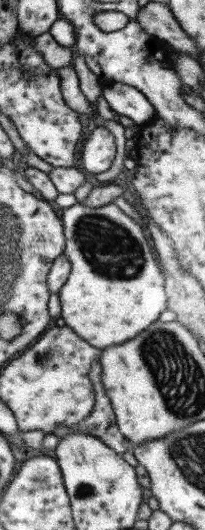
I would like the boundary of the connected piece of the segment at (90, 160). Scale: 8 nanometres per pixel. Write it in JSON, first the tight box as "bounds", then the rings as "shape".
{"bounds":[80,126,114,175],"shape":[[[96,126],[80,149],[82,168],[94,175],[108,170],[114,158],[114,144],[111,132],[105,127]]]}

